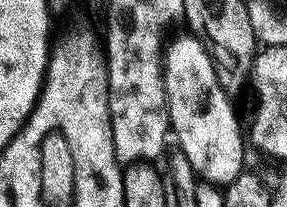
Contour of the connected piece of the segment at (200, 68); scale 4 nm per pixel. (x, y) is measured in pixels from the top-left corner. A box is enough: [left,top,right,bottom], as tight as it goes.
[163,33,245,185]

